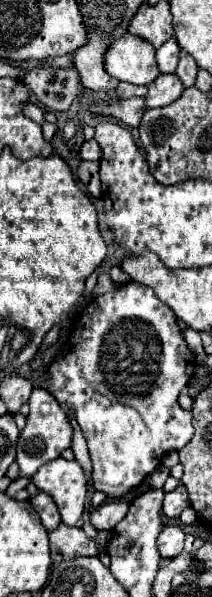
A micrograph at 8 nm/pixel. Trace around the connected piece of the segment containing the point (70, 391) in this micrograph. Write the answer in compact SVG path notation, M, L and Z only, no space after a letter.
M130 281L94 297L76 315L64 349L48 365L52 375L48 391L58 403L74 411L76 423L88 443L96 491L104 491L108 497L122 497L140 485L162 463L166 453L180 451L192 439L192 413L180 407L178 395L194 373L194 367L196 357L184 341L176 315L146 285Z

